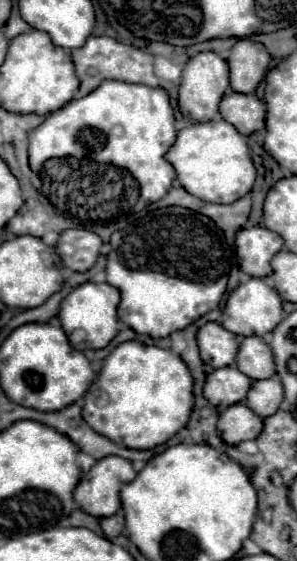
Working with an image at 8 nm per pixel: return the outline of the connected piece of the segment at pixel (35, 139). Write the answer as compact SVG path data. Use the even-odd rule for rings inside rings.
M103 81L89 95L47 115L45 121L31 131L29 165L39 171L39 167L53 157L89 157L97 163L111 163L127 169L137 179L139 197L145 203L155 203L167 195L175 179L173 165L163 157L173 147L175 137L175 117L165 89Z

